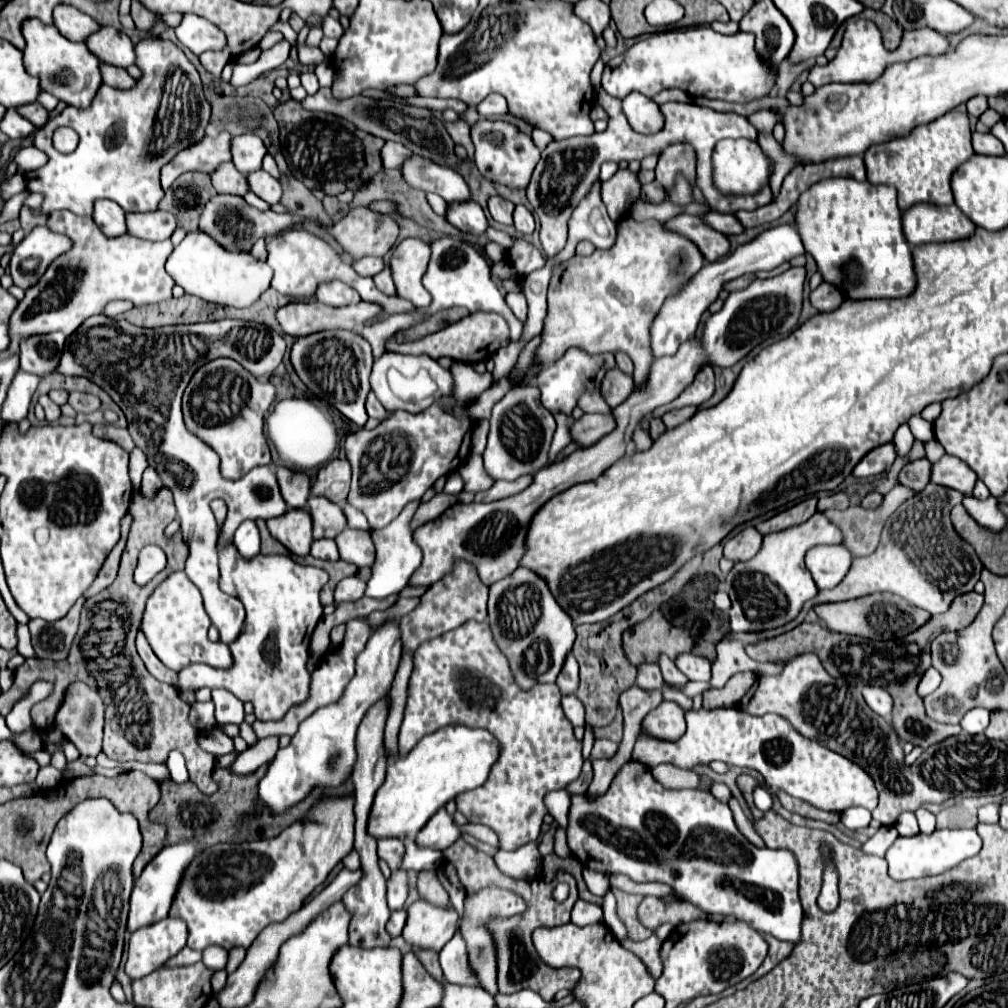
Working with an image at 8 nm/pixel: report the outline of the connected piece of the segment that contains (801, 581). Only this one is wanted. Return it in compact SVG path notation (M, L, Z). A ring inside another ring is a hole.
M815 513L805 525L797 529L785 529L781 533L769 533L763 537L763 549L753 557L753 561L737 563L727 579L725 589L731 597L731 631L733 633L759 633L767 629L783 627L785 623L793 621L799 611L803 609L805 601L817 597L819 589L805 567L805 553L815 545L841 545L843 537L839 527L829 521L823 513Z

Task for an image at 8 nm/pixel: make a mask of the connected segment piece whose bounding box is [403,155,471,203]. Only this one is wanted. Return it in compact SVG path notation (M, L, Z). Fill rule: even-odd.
M417 155L403 165L403 177L411 187L425 193L433 191L447 203L463 203L471 199L469 185L459 173L453 173L453 169L441 169L441 165L433 165L433 161L425 161Z

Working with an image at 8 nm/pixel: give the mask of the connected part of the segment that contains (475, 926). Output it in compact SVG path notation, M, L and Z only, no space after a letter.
M489 885L485 889L479 889L475 893L469 893L465 897L465 911L461 919L461 937L467 943L467 957L469 957L469 967L479 979L479 985L491 993L497 995L497 943L489 931L489 921L491 919L505 919L505 917L515 917L527 911L527 903L521 895L511 893L507 889L501 889L497 885Z

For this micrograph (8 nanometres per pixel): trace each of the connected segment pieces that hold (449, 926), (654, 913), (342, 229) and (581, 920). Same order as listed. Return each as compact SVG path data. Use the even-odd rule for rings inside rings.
M425 899L415 901L407 909L407 925L403 937L413 949L437 949L441 951L445 943L455 935L459 913L455 907L439 907Z
M645 897L639 905L639 919L647 929L655 931L663 923L679 925L695 919L705 919L705 913L687 901L663 901L659 897Z
M359 205L337 221L331 233L353 259L383 257L397 245L399 225L393 217Z
M579 899L579 901L575 903L575 907L573 907L571 923L575 923L575 925L593 925L593 923L597 923L597 921L603 921L601 907Z

